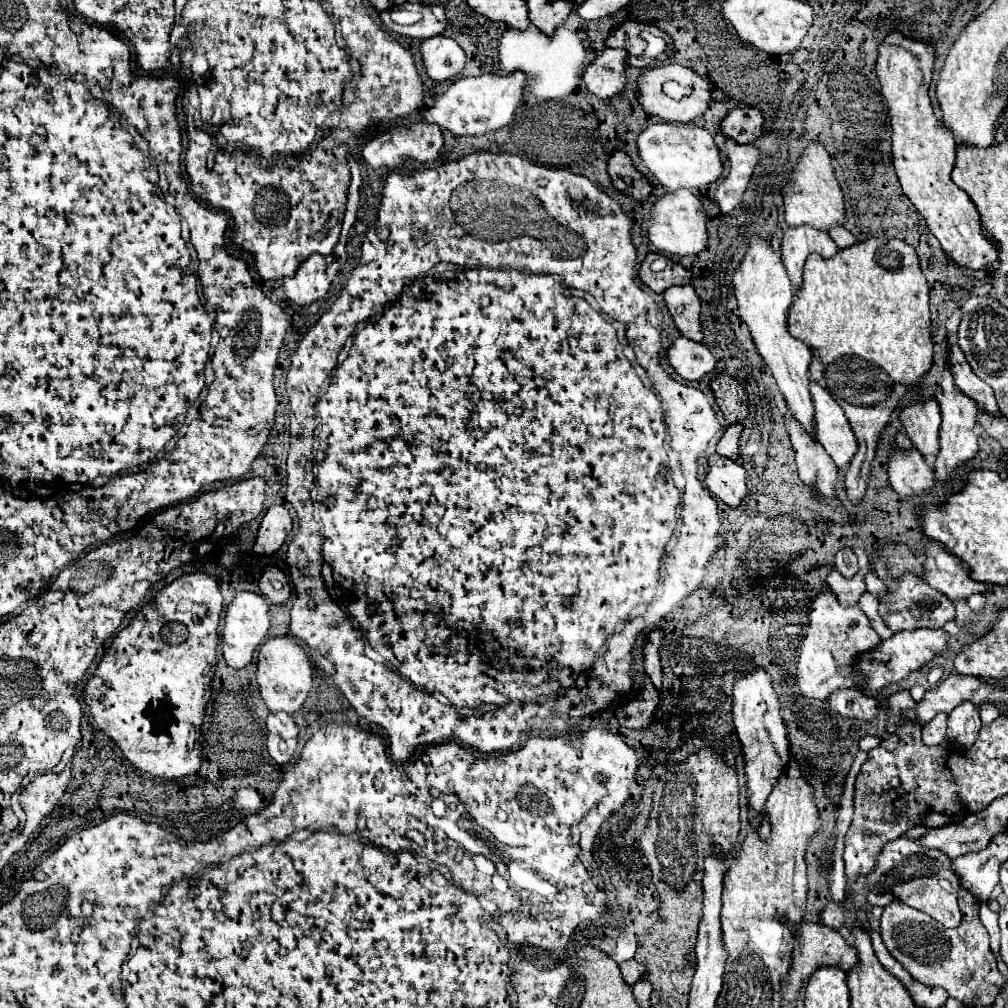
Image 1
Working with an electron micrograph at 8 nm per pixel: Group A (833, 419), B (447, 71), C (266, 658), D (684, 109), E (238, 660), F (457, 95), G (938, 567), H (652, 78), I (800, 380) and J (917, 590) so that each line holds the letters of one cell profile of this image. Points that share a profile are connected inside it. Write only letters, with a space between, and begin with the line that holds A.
A
B
C
D H
E
F
G
I
J

